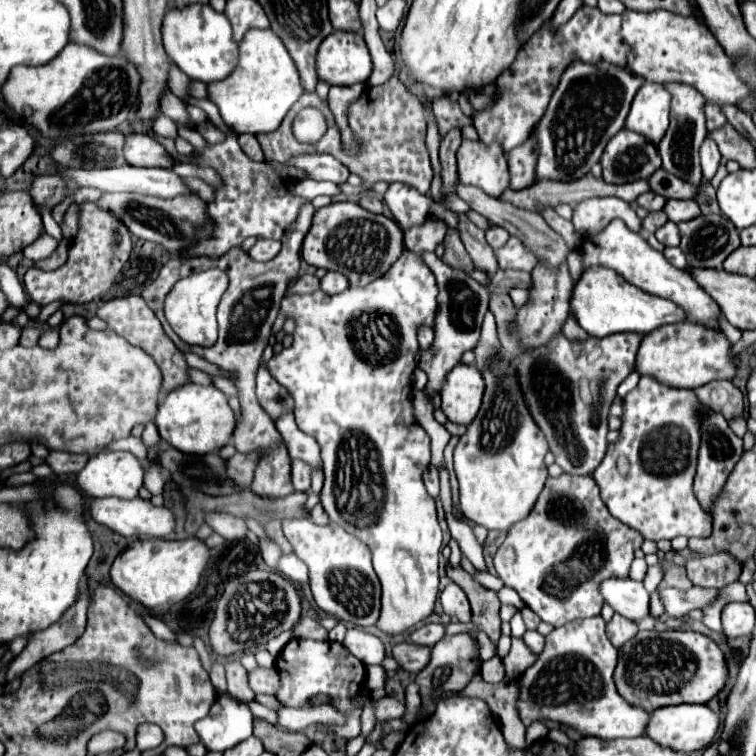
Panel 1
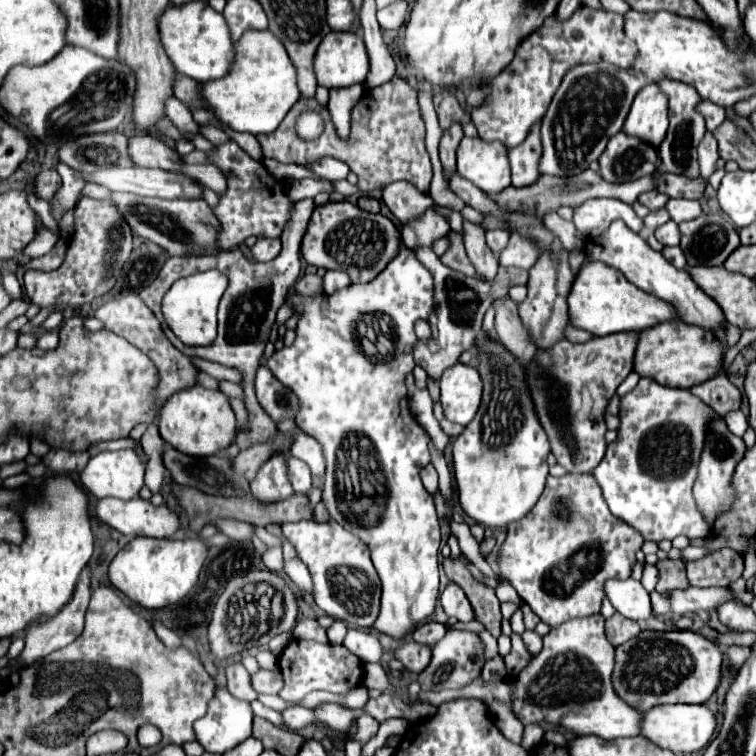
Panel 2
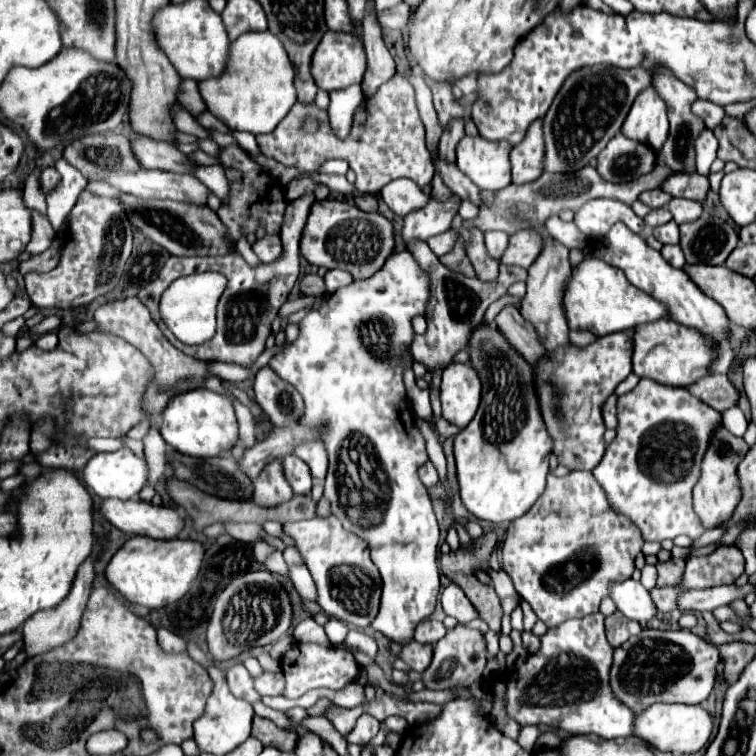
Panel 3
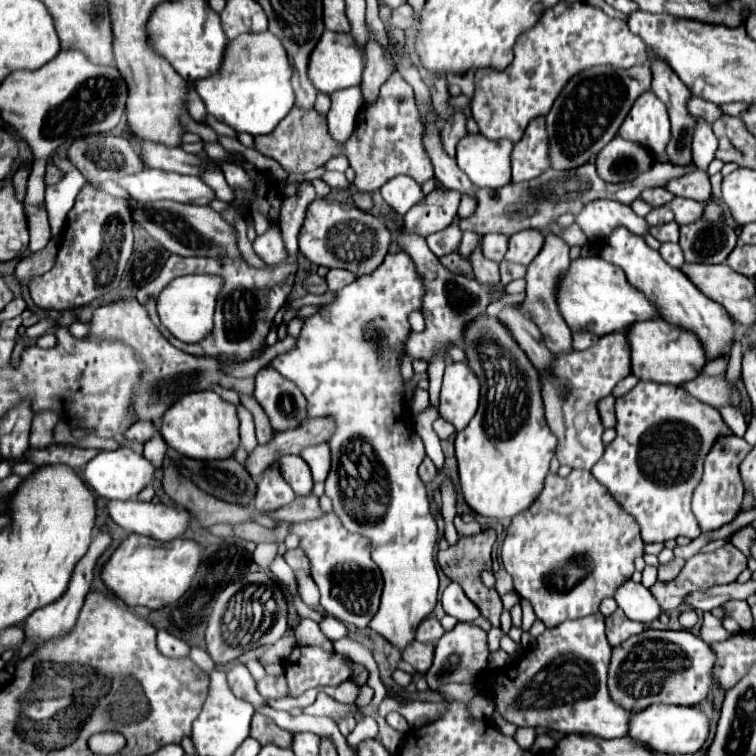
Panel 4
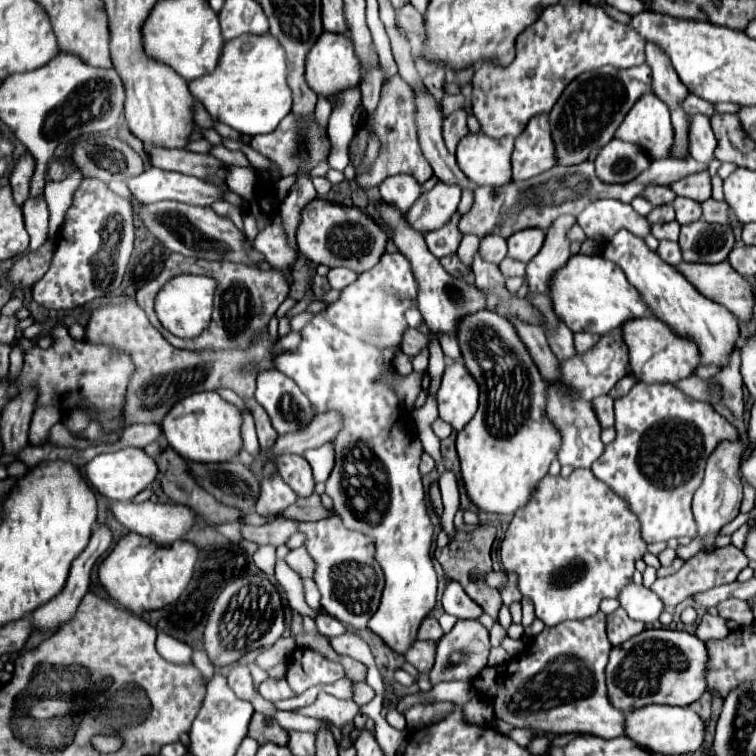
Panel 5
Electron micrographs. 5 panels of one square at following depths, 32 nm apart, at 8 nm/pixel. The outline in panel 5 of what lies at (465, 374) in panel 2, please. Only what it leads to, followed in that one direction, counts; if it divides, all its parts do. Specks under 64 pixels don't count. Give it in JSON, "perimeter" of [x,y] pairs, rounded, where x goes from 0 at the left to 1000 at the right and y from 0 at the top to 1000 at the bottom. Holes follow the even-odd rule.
{"perimeter":[[[598,479],[590,484],[585,511],[579,516],[582,553],[611,569],[632,540],[632,505],[619,495],[614,479]]]}

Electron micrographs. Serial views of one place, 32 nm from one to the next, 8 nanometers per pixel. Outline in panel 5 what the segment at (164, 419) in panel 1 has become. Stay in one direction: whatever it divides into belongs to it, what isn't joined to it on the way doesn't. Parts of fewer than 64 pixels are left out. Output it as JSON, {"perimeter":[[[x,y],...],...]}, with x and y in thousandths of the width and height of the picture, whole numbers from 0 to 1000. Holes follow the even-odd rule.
{"perimeter":[[[259,519],[238,529],[214,556],[214,574],[225,593],[257,611],[304,611],[320,593],[320,550],[312,537],[294,529],[286,519]]]}

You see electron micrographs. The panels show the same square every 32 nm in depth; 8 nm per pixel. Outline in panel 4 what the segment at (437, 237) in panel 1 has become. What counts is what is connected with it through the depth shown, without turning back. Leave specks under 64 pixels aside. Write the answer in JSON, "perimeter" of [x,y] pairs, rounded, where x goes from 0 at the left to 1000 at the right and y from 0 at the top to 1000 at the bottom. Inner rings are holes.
{"perimeter":[[[574,251],[561,267],[548,272],[534,286],[534,310],[553,310],[558,315],[577,310],[598,296],[608,270],[608,257],[601,251]]]}

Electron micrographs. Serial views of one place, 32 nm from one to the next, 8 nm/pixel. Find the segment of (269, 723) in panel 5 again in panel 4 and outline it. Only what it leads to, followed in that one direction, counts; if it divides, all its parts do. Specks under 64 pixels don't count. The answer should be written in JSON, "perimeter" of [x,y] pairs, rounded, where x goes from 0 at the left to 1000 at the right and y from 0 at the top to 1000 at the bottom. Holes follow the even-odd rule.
{"perimeter":[[[336,944],[333,960],[331,960],[331,974],[339,976],[347,987],[352,984],[365,984],[370,989],[386,989],[386,976],[389,971],[381,966],[370,966],[357,950],[347,944]]]}

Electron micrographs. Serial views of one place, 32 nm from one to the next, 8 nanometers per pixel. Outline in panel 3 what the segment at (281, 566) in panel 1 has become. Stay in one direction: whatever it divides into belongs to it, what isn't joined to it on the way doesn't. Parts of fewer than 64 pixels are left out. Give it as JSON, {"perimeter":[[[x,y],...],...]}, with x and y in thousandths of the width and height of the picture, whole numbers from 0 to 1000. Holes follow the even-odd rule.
{"perimeter":[[[384,746],[381,749],[384,757],[384,767],[392,775],[392,780],[397,783],[397,788],[405,794],[418,794],[418,775],[413,770],[413,762],[407,757],[407,751],[402,746]]]}

